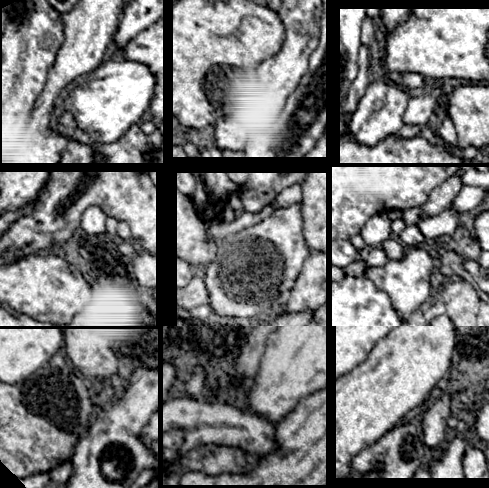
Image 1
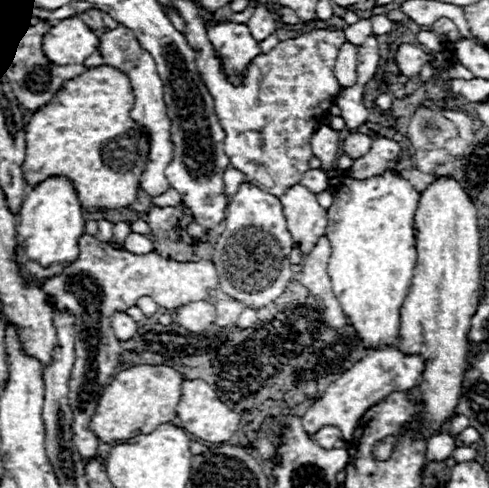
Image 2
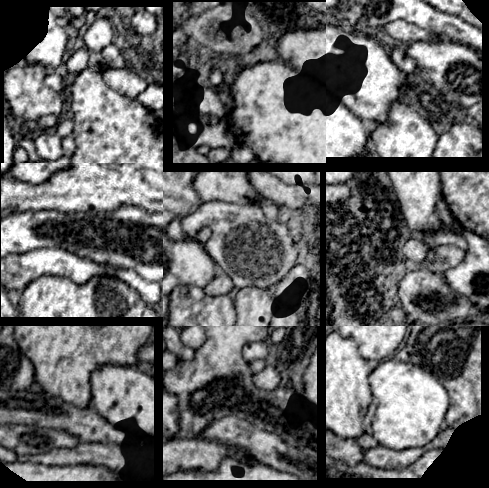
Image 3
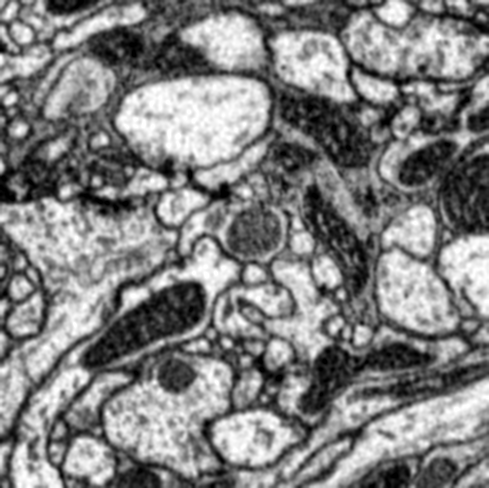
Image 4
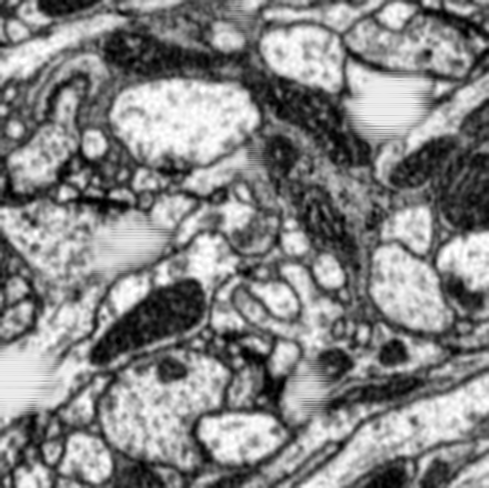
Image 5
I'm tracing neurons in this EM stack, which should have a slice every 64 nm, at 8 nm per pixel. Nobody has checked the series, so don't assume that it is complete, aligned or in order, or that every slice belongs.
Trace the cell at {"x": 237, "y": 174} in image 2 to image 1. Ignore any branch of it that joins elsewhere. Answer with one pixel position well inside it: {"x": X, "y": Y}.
{"x": 290, "y": 195}

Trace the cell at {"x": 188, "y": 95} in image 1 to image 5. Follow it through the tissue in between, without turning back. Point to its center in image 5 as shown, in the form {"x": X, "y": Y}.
{"x": 149, "y": 412}

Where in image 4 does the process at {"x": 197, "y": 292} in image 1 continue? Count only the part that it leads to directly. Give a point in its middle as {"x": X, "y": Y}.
{"x": 302, "y": 244}

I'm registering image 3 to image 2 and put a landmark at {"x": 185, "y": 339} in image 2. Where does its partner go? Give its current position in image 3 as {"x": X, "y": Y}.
{"x": 300, "y": 327}

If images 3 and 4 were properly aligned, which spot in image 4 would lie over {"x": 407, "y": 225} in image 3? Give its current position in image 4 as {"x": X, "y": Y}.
{"x": 355, "y": 121}

